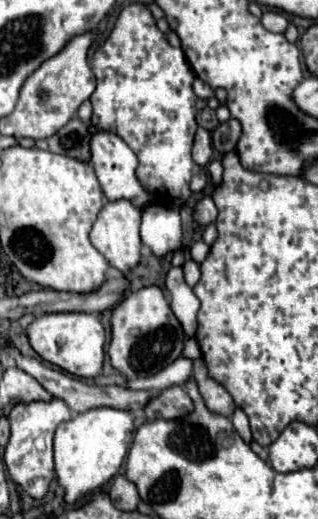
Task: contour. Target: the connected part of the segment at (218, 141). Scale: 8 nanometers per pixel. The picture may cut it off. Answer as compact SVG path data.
M231 118L231 120L223 122L223 124L219 124L213 132L215 132L215 138L213 138L213 148L225 154L225 152L235 150L235 146L237 146L239 136L241 136L241 132L243 132L243 130L241 130L239 120Z

